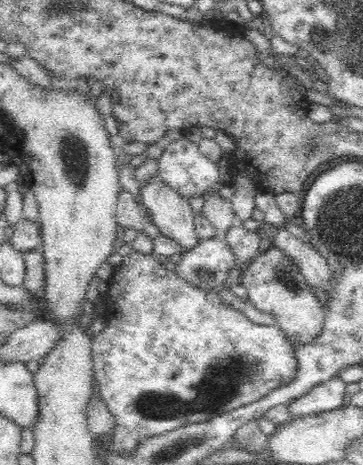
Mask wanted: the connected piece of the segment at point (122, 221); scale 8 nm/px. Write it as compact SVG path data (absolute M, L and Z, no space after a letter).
M120 185L120 195L118 195L118 205L116 205L116 223L122 229L135 229L137 233L146 236L150 240L156 238L159 229L142 212L138 202L134 200L134 195L130 194Z

